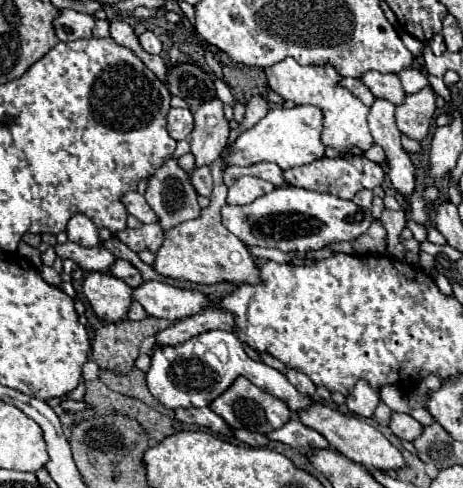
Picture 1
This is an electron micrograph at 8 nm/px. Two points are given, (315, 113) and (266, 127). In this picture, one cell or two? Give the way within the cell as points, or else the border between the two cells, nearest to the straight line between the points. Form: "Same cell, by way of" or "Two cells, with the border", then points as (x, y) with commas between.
Same cell, by way of (288, 120)

